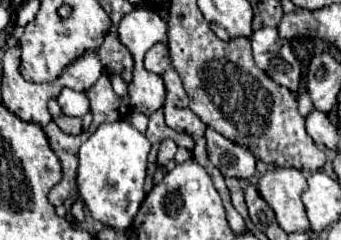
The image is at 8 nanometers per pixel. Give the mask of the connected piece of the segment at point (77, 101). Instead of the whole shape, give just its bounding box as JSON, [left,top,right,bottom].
[57,88,89,116]

